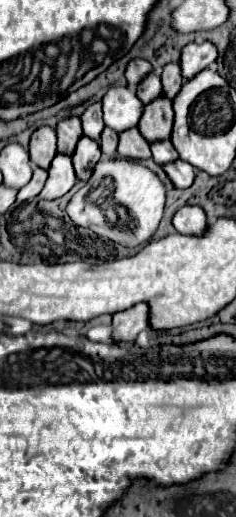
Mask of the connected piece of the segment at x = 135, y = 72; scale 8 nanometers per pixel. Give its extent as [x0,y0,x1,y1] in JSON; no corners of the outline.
[125,59,153,87]

